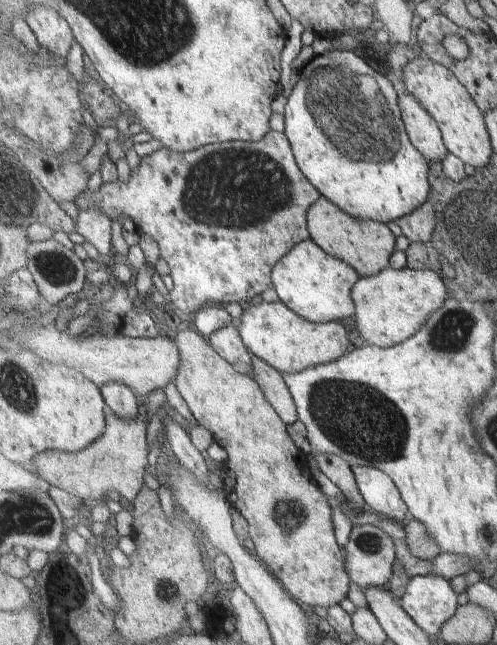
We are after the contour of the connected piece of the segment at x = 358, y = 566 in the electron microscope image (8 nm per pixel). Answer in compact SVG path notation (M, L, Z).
M372 525L355 527L345 550L345 572L349 573L352 583L362 590L372 586L386 588L387 582L395 574L395 562L398 560L395 554L395 540L391 536Z

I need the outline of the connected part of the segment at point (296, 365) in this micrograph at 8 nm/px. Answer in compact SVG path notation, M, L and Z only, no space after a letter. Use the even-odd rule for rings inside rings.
M280 300L248 306L242 311L238 327L239 334L250 352L281 373L303 372L305 368L333 362L353 348L349 332L341 322L309 321Z

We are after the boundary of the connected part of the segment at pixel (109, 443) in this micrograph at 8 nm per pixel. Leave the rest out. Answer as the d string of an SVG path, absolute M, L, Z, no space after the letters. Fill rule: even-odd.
M108 410L105 434L100 439L95 440L88 448L73 453L63 450L41 452L32 463L36 465L37 474L51 486L80 491L82 497L89 504L103 503L109 498L109 492L115 492L135 503L145 484L143 476L147 474L147 425L143 418L121 418L121 416Z

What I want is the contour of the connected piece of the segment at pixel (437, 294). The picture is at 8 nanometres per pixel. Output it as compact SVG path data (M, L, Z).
M389 267L373 277L361 277L353 288L356 329L370 345L390 348L405 342L424 328L429 316L449 299L448 285L431 269Z

